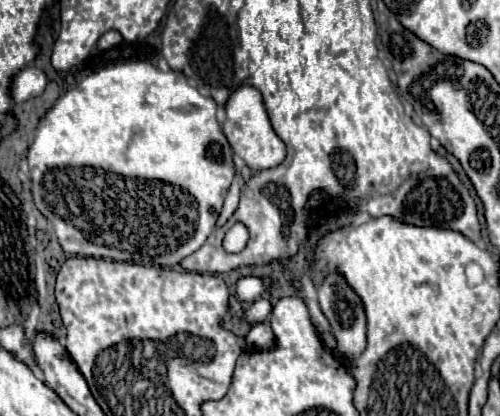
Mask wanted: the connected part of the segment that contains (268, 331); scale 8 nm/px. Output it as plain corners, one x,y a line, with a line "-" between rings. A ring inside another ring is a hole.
254,324
246,336
246,344
252,350
270,350
274,346
274,332
268,324

